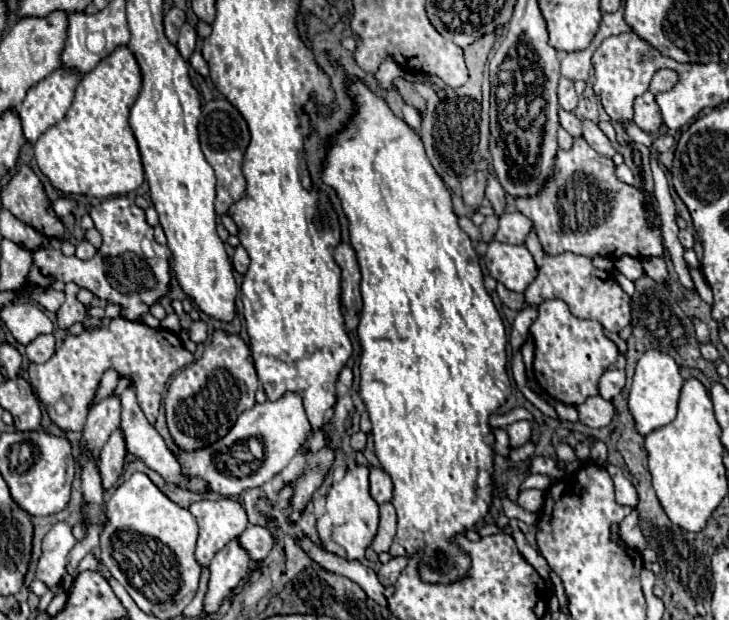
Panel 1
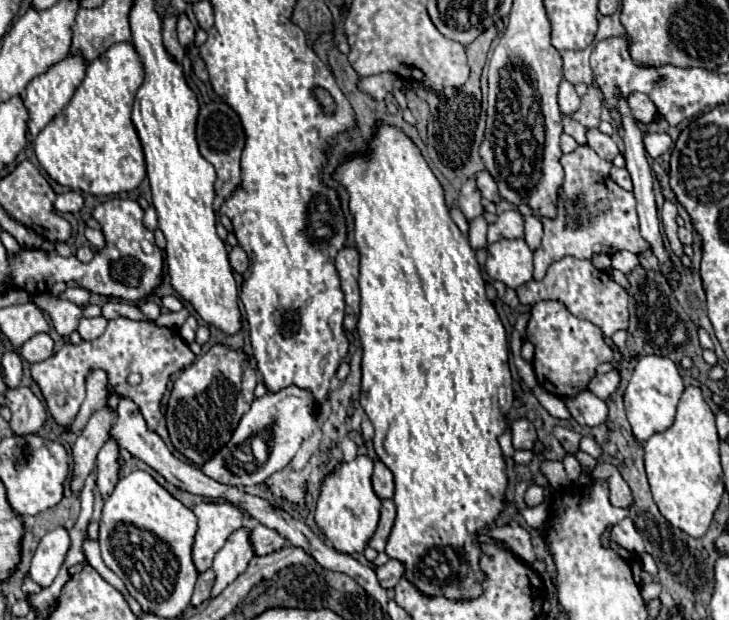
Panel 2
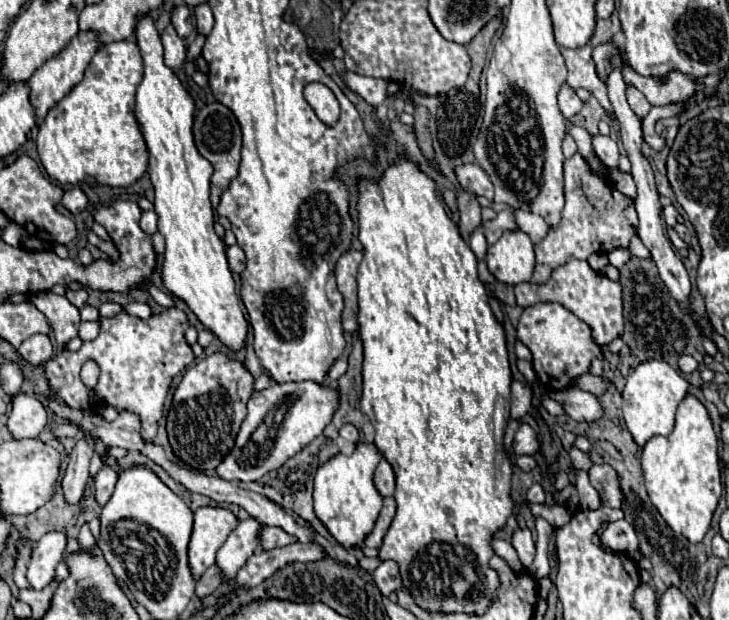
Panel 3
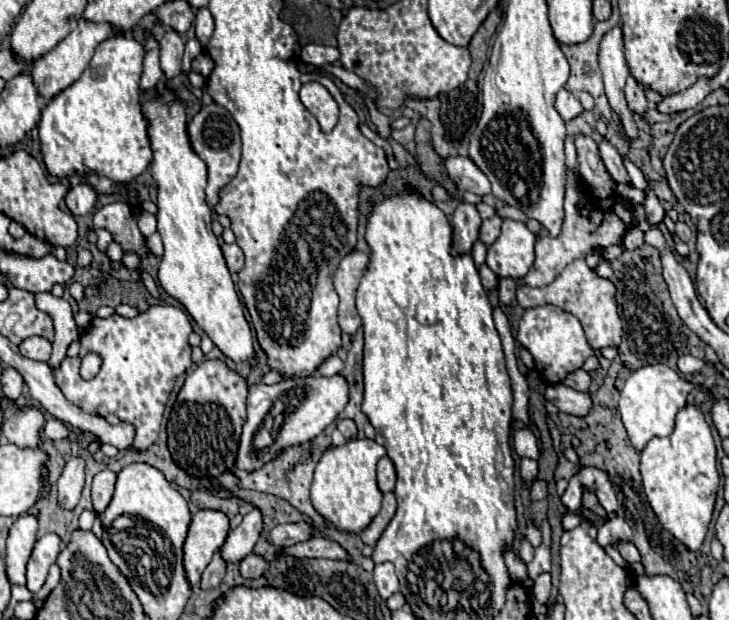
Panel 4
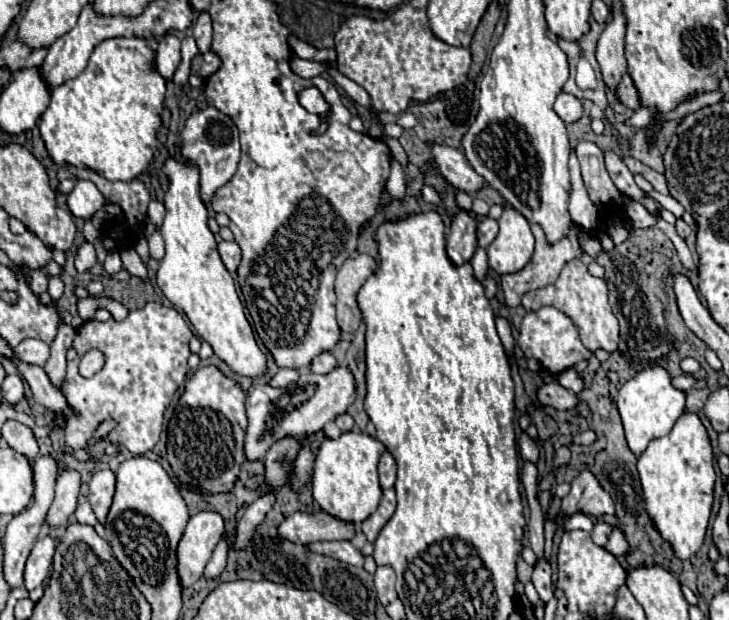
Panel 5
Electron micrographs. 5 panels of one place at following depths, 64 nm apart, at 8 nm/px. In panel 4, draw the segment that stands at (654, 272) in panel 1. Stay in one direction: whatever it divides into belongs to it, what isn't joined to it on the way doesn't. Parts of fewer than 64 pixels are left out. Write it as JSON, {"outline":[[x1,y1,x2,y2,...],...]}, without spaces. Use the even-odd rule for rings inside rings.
{"outline":[[632,226,632,230,628,230,628,234,624,236,626,250,636,250,638,246,642,246,642,242,644,242,644,232,638,226]]}

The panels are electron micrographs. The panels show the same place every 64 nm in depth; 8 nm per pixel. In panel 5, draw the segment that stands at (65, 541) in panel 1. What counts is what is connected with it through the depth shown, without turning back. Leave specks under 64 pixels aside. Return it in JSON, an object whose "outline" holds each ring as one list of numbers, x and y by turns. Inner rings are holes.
{"outline":[[44,536,40,540,36,540,30,556,28,556,28,562,26,562,26,570,24,570,24,586,28,588,28,592,32,592,34,588,38,588,50,566,52,566,52,556,54,556,54,550,56,550,58,542,52,538,52,536]]}

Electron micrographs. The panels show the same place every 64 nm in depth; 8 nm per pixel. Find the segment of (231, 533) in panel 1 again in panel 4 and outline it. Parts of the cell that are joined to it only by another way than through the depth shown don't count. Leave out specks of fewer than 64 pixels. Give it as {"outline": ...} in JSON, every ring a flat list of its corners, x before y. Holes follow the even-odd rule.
{"outline":[[198,510,192,516,188,538,184,544,184,568,192,586,198,586,204,568,214,552,224,544,230,520,220,510]]}

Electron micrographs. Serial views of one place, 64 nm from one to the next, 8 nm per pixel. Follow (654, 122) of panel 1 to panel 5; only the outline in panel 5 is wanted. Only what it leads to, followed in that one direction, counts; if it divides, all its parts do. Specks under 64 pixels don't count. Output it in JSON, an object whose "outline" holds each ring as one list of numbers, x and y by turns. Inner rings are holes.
{"outline":[[628,74,622,78,622,84,618,86,618,98,620,98,620,102,622,102,624,106,628,106,630,110,642,108,640,94,638,94,638,90,636,90,636,86,634,86,634,82,632,82,632,78,630,78]]}

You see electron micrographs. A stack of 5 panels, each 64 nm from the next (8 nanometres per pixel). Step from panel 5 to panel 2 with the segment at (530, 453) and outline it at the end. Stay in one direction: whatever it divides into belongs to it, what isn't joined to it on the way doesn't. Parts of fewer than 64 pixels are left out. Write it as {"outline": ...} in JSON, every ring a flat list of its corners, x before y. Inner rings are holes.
{"outline":[[526,418,516,420,516,422,512,422,510,430,512,430,514,448,532,448,534,446,536,430,534,430,534,424,530,420,526,420]]}

